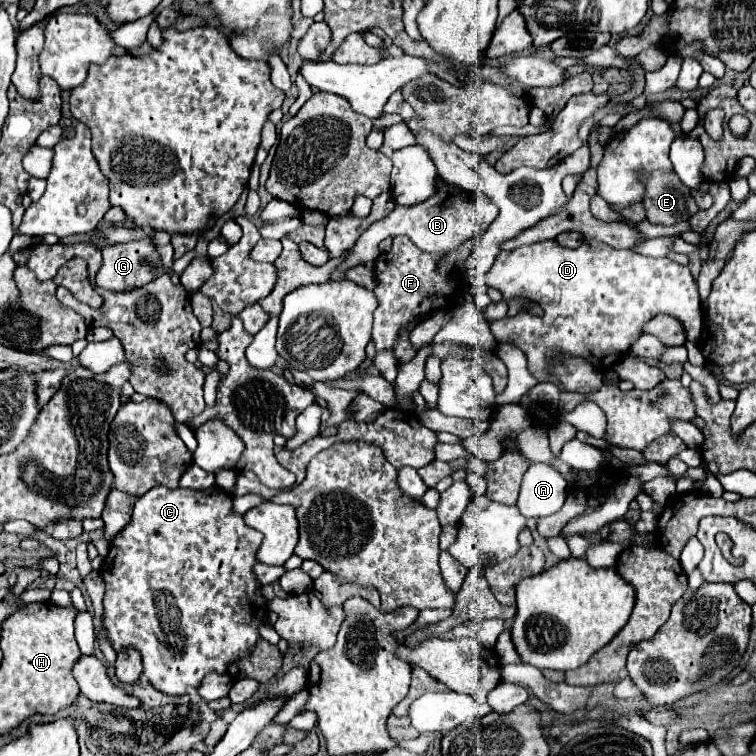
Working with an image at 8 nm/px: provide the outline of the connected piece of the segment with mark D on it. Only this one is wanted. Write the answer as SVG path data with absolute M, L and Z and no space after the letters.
M585 240L577 250L559 246L557 242L535 242L529 246L515 248L511 252L499 252L485 280L491 288L497 288L503 294L503 300L523 298L541 304L545 312L543 316L535 316L527 310L521 310L513 318L507 316L491 324L491 332L499 344L503 342L513 344L527 354L529 370L541 382L551 380L551 374L547 372L547 364L549 358L557 354L581 356L589 360L595 368L601 368L603 364L603 368L609 370L615 362L619 362L627 354L629 346L641 336L641 326L657 314L669 314L675 316L679 322L683 322L687 342L697 342L701 336L701 324L703 324L701 302L699 302L695 278L691 276L689 268L679 266L669 258L645 258L635 252L615 250L597 240L589 240L589 242Z

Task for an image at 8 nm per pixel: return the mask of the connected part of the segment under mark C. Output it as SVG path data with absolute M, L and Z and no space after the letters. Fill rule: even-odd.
M163 486L151 488L147 494L143 494L141 498L135 500L131 522L115 536L115 540L111 540L111 550L109 550L107 558L101 564L99 574L103 576L105 586L107 586L105 600L103 600L103 606L105 606L103 624L107 628L109 642L113 644L115 650L125 650L129 646L137 648L141 652L141 658L143 658L145 678L157 690L161 690L165 694L185 694L187 686L197 688L199 682L207 674L211 674L211 672L225 674L227 666L231 662L239 660L239 658L249 656L251 650L253 650L253 646L255 646L255 642L261 638L259 636L259 626L265 624L265 618L267 618L267 600L261 596L261 586L255 580L255 574L253 574L251 568L257 562L255 554L257 554L259 544L263 542L263 534L257 532L257 530L253 530L253 528L249 528L243 522L243 516L235 514L231 508L233 508L233 496L227 494L227 492L223 492L223 490L219 490L219 488L215 488L215 486L209 488L209 490L189 490L189 488L169 490L169 488L163 488Z

